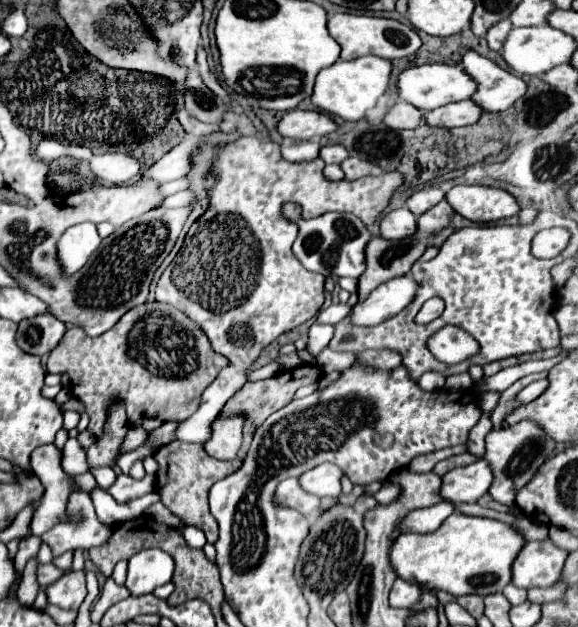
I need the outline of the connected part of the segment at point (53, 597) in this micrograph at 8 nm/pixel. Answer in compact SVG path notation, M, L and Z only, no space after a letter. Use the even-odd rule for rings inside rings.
M70 570L58 582L46 588L48 602L64 610L78 610L86 598L86 578L84 572Z

